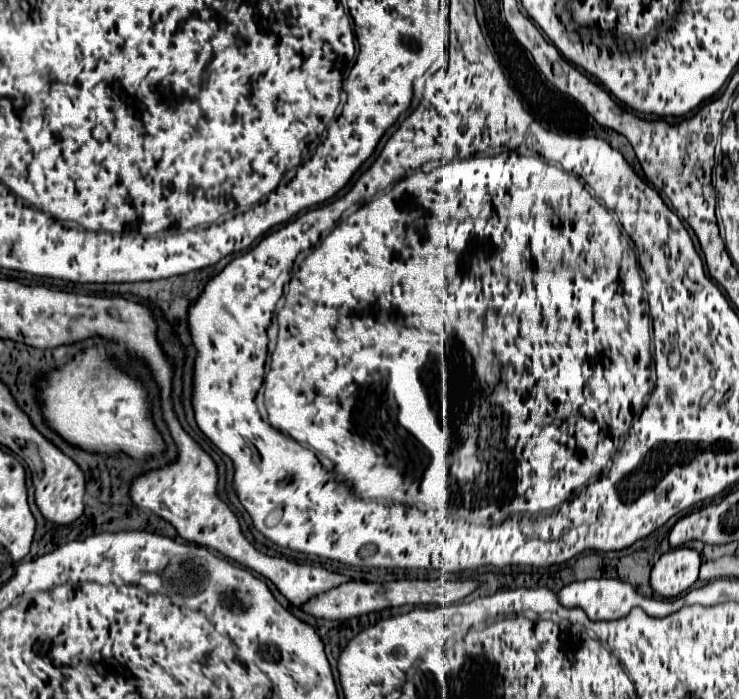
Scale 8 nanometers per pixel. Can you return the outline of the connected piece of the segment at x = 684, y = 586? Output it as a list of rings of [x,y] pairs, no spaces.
[[[673,549],[653,565],[651,589],[661,597],[677,597],[687,591],[699,575],[701,559],[693,549]]]

